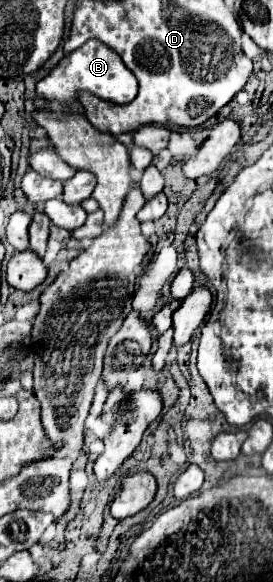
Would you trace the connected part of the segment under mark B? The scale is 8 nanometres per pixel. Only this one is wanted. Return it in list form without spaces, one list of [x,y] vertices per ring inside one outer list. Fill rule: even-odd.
[[[91,39],[69,57],[65,57],[55,71],[51,71],[43,81],[39,81],[37,91],[47,97],[49,101],[57,99],[61,105],[67,105],[71,99],[77,99],[77,89],[87,89],[101,99],[113,103],[129,103],[137,95],[137,79],[135,75],[123,65],[119,55],[102,42]]]

